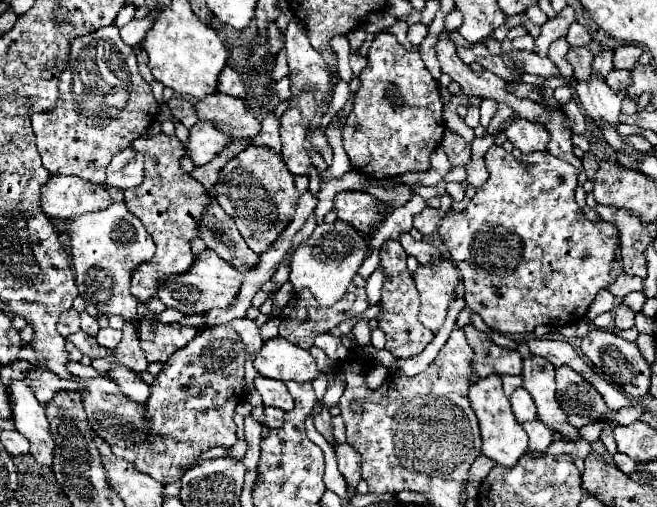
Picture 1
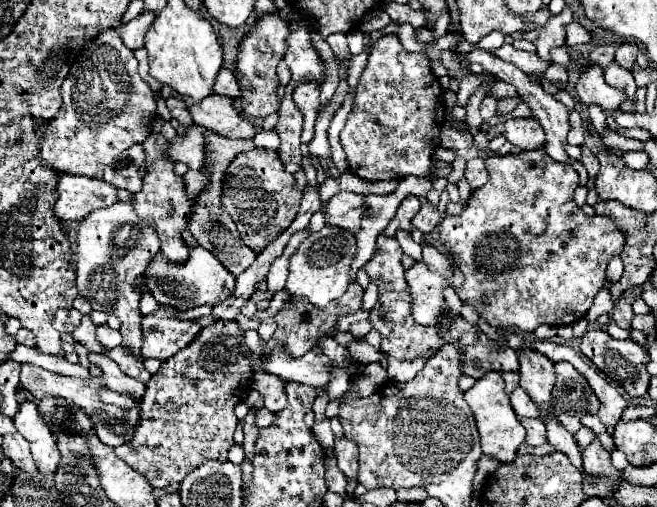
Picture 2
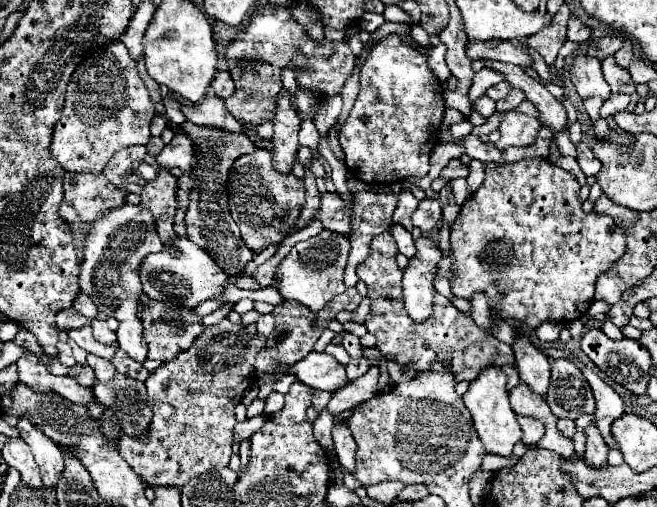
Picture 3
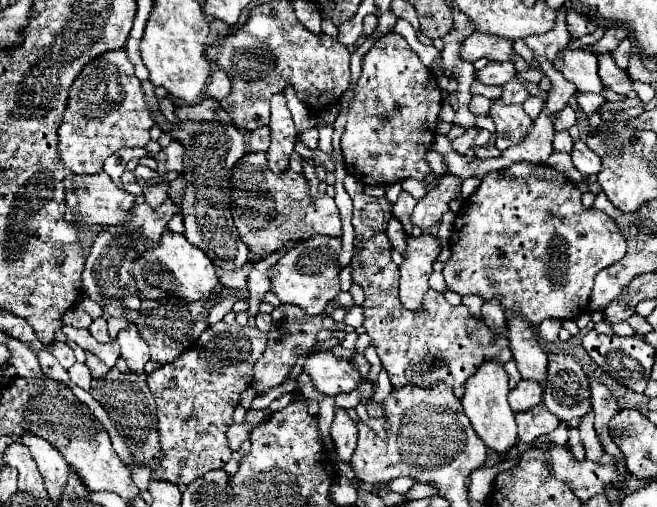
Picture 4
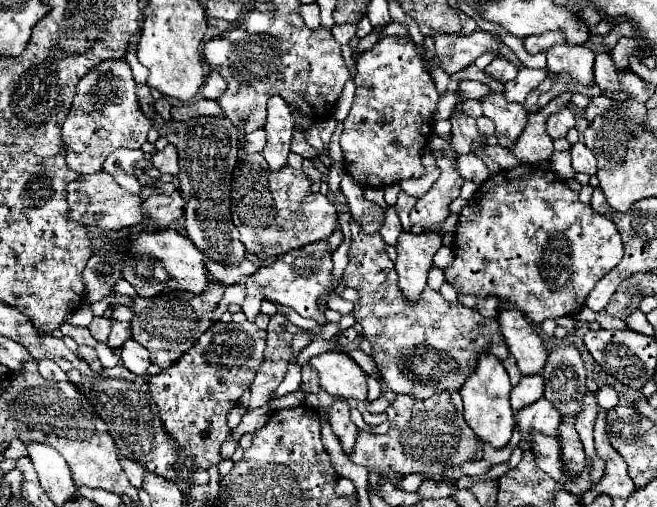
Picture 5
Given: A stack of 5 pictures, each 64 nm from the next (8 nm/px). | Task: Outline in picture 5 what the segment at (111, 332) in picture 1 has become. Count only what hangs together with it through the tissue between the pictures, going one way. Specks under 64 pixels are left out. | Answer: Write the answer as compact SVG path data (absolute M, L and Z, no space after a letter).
M100 316L100 318L94 318L88 326L90 334L100 340L100 342L106 342L108 340L108 334L110 334L110 320L106 316Z

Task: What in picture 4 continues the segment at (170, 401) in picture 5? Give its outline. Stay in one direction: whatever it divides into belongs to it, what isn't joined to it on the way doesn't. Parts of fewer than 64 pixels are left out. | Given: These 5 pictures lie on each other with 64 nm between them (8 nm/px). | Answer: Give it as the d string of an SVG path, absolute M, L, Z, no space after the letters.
M224 320L210 324L192 348L174 362L148 374L148 388L158 406L160 460L152 480L186 486L210 470L224 468L232 450L228 446L228 428L240 394L252 384L252 366L266 348L266 334L252 326L228 324Z

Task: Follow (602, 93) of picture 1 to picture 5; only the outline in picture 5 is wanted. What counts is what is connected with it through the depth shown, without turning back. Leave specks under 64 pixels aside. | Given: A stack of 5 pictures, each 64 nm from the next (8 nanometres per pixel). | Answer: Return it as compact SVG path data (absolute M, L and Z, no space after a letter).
M556 44L546 54L550 72L568 72L574 82L582 86L594 86L594 76L592 76L594 52L590 48Z

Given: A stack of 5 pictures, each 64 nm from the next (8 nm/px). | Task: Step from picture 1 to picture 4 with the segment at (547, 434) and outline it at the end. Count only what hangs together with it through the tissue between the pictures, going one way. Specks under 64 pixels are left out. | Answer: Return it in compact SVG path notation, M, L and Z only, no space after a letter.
M540 404L538 408L532 408L530 412L524 414L516 414L516 422L518 422L518 438L520 442L534 442L540 436L550 434L560 422L554 414L548 412L548 408L544 404Z

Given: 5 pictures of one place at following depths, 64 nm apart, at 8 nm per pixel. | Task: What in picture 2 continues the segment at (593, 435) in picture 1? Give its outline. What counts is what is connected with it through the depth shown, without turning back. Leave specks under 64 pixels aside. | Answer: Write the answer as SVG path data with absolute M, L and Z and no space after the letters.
M582 426L576 434L574 434L574 438L576 438L576 442L578 442L578 446L580 446L580 450L584 450L594 438L596 438L596 434L590 430L590 428L586 428L586 426Z

